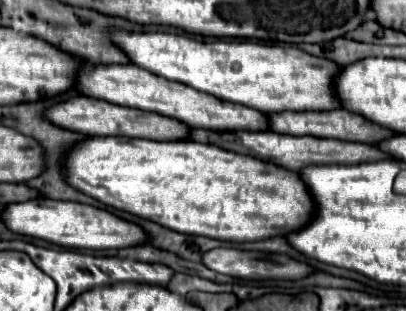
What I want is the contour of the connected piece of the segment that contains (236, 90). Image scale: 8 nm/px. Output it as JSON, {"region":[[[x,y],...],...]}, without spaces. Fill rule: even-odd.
{"region":[[[110,28],[110,42],[118,46],[132,64],[162,76],[172,82],[180,82],[186,86],[192,86],[200,92],[212,94],[216,98],[236,102],[260,112],[284,112],[284,110],[334,110],[340,104],[334,102],[334,92],[332,92],[332,80],[334,74],[340,70],[338,64],[326,60],[326,58],[316,58],[310,56],[308,52],[300,48],[292,48],[288,44],[276,43],[256,43],[250,40],[242,42],[240,40],[214,40],[214,42],[204,42],[196,40],[184,34],[170,34],[170,32],[128,32],[122,28]]]}

